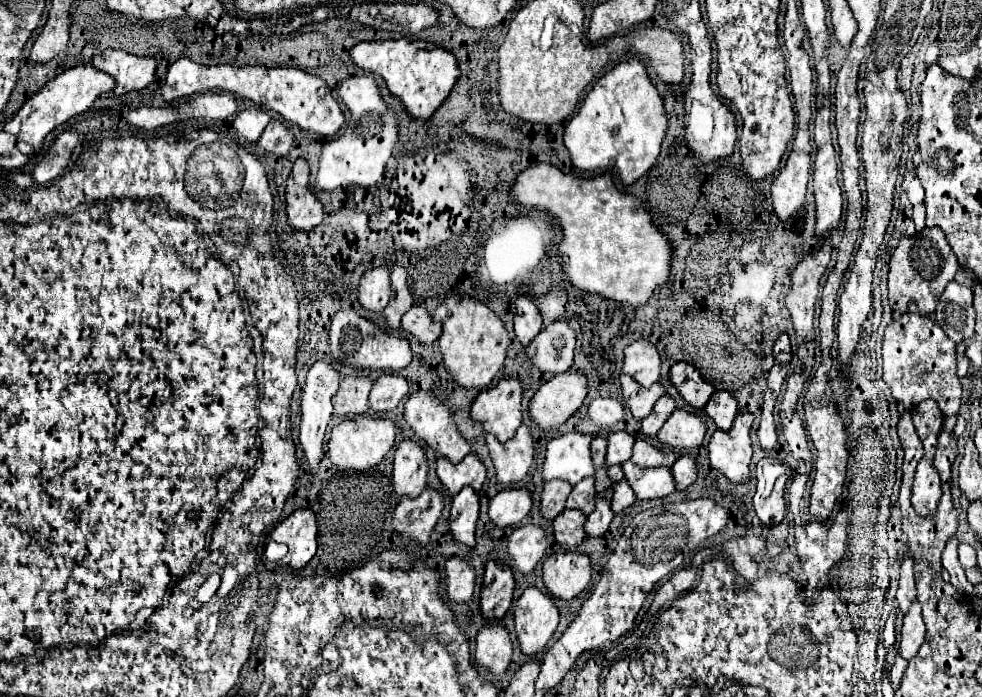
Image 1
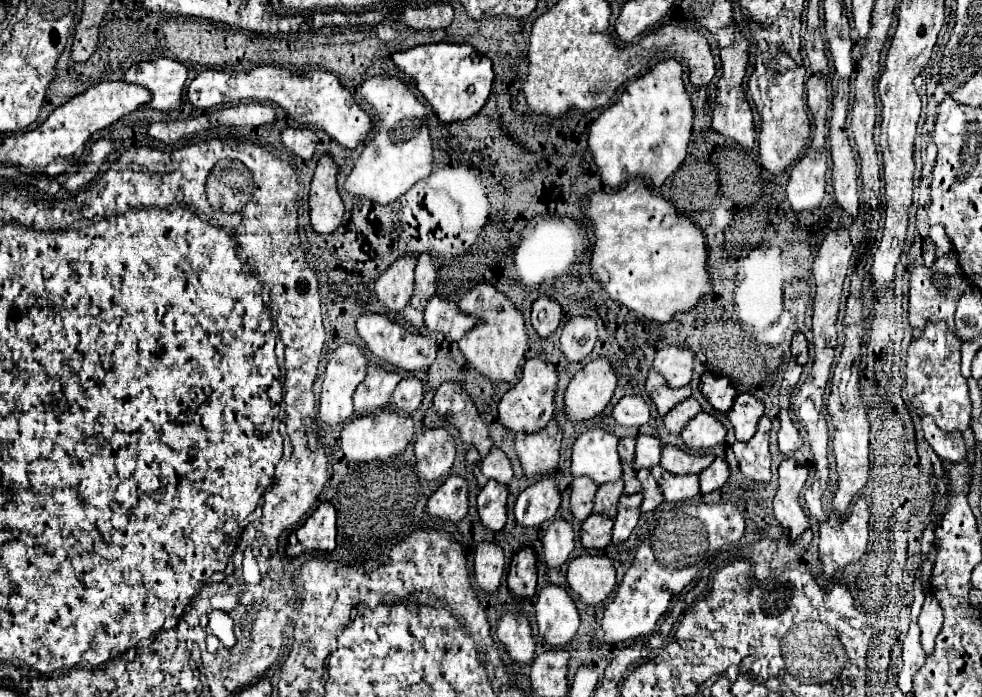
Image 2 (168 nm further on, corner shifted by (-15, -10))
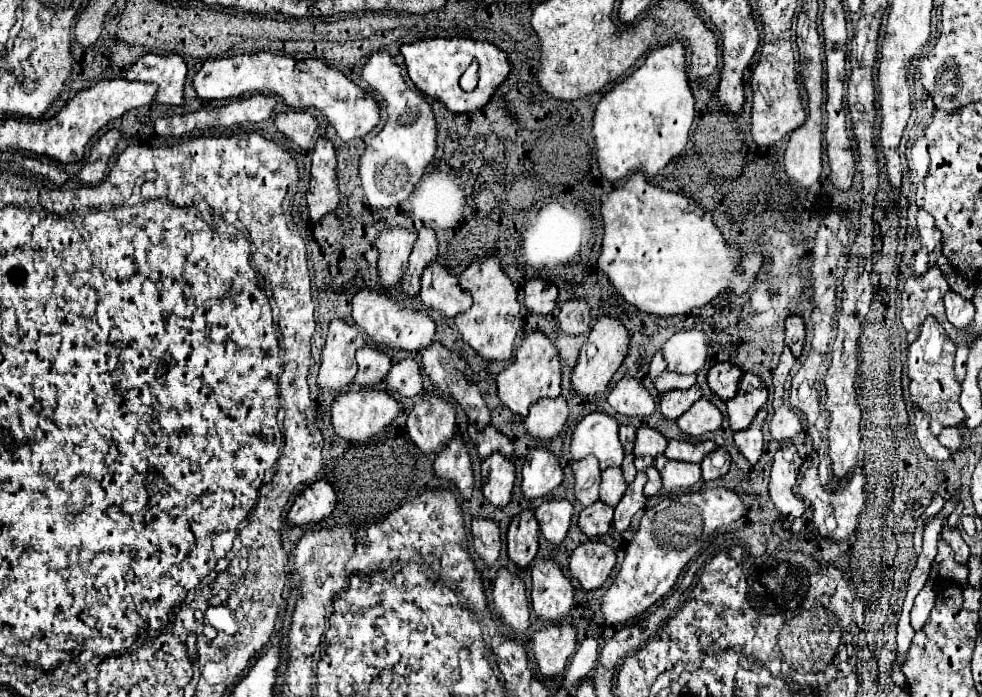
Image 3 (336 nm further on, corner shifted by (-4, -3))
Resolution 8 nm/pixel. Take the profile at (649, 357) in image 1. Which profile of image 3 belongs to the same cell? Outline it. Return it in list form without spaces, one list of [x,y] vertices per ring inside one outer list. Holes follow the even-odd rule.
[[[679,331],[661,345],[669,371],[697,373],[707,359],[707,341],[701,331]]]

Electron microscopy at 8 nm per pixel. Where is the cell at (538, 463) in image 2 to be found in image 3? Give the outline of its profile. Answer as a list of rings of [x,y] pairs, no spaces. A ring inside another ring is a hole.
[[[561,397],[537,401],[537,405],[529,409],[529,415],[523,421],[525,433],[539,441],[551,441],[565,425],[567,415],[569,415],[567,403]]]

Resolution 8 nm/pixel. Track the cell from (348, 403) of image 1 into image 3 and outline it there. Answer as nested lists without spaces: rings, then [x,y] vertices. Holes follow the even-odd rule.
[[[365,345],[357,351],[357,363],[359,363],[359,373],[355,377],[355,385],[375,387],[385,379],[395,361],[387,353]]]

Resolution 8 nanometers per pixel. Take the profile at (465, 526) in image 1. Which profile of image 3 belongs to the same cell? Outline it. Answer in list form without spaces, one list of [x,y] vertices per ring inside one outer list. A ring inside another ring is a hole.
[[[493,453],[481,465],[481,475],[485,477],[481,493],[491,507],[505,507],[511,501],[511,487],[515,481],[513,461]]]

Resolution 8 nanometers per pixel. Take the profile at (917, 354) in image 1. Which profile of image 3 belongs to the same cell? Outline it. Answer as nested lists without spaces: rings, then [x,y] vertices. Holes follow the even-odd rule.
[[[927,317],[921,325],[921,335],[907,347],[907,375],[909,375],[909,393],[911,401],[931,415],[931,433],[939,435],[943,427],[957,425],[965,415],[959,405],[961,385],[955,381],[953,373],[955,345],[947,337],[945,329],[937,323],[935,317]]]

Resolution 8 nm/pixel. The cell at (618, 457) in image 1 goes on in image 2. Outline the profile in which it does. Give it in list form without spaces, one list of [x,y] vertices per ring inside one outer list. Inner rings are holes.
[[[638,436],[634,470],[652,468],[652,466],[660,464],[660,452],[662,452],[662,442],[658,438],[654,438],[654,436]]]

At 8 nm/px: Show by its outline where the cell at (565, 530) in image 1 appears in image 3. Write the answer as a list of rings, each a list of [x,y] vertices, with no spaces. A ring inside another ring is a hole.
[[[601,501],[585,507],[579,513],[579,529],[591,539],[603,537],[611,529],[611,521],[613,521],[613,509],[609,505],[603,505]]]

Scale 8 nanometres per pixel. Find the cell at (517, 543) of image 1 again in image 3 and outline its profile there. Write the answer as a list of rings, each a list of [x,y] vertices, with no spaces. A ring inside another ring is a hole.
[[[545,501],[541,507],[535,509],[535,519],[539,521],[541,535],[549,541],[559,545],[567,529],[571,525],[571,515],[573,515],[573,505],[569,501]]]

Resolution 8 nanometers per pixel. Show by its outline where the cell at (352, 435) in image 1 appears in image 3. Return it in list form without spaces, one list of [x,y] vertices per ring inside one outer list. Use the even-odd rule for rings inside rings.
[[[351,389],[335,399],[331,405],[331,421],[335,433],[351,443],[365,443],[371,437],[377,437],[393,427],[393,421],[399,415],[399,403],[387,391],[375,389]]]

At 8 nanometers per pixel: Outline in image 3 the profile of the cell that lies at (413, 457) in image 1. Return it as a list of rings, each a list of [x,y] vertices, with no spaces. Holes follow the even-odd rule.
[[[439,397],[417,403],[407,417],[407,433],[425,455],[437,453],[455,435],[453,405]]]

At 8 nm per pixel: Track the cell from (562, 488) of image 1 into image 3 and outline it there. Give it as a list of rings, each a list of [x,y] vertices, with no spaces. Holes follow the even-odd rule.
[[[587,457],[573,463],[573,475],[575,475],[575,499],[581,503],[581,507],[589,507],[599,499],[599,483],[601,483],[601,471],[595,457]]]

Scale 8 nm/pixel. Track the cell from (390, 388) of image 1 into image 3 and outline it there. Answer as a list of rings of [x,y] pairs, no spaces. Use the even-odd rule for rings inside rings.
[[[415,359],[397,361],[391,371],[387,373],[387,387],[389,391],[397,391],[403,397],[415,397],[423,389],[421,369]]]

